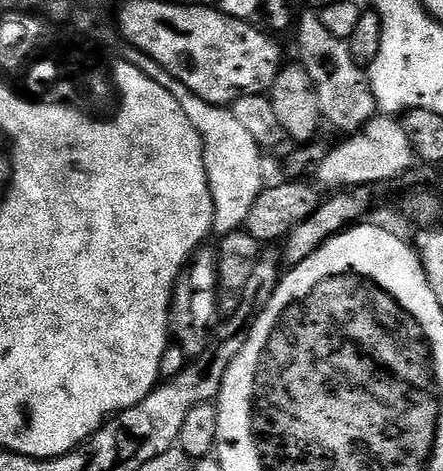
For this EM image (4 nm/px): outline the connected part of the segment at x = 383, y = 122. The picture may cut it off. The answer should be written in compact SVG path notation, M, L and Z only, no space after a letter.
M377 116L359 133L350 135L340 146L331 146L325 160L321 160L317 171L320 187L350 188L353 186L375 186L389 178L400 179L412 169L416 161L414 148L406 134L402 121L395 116Z

